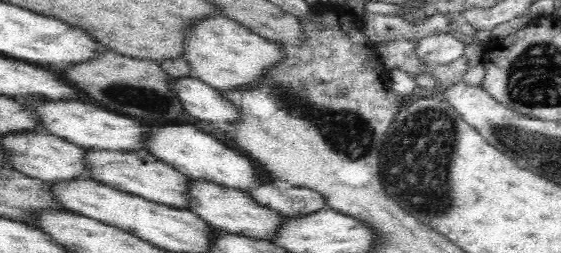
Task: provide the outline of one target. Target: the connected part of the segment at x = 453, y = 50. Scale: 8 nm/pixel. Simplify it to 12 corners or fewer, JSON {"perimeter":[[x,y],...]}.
{"perimeter":[[449,33],[418,39],[415,55],[430,71],[462,56]]}

